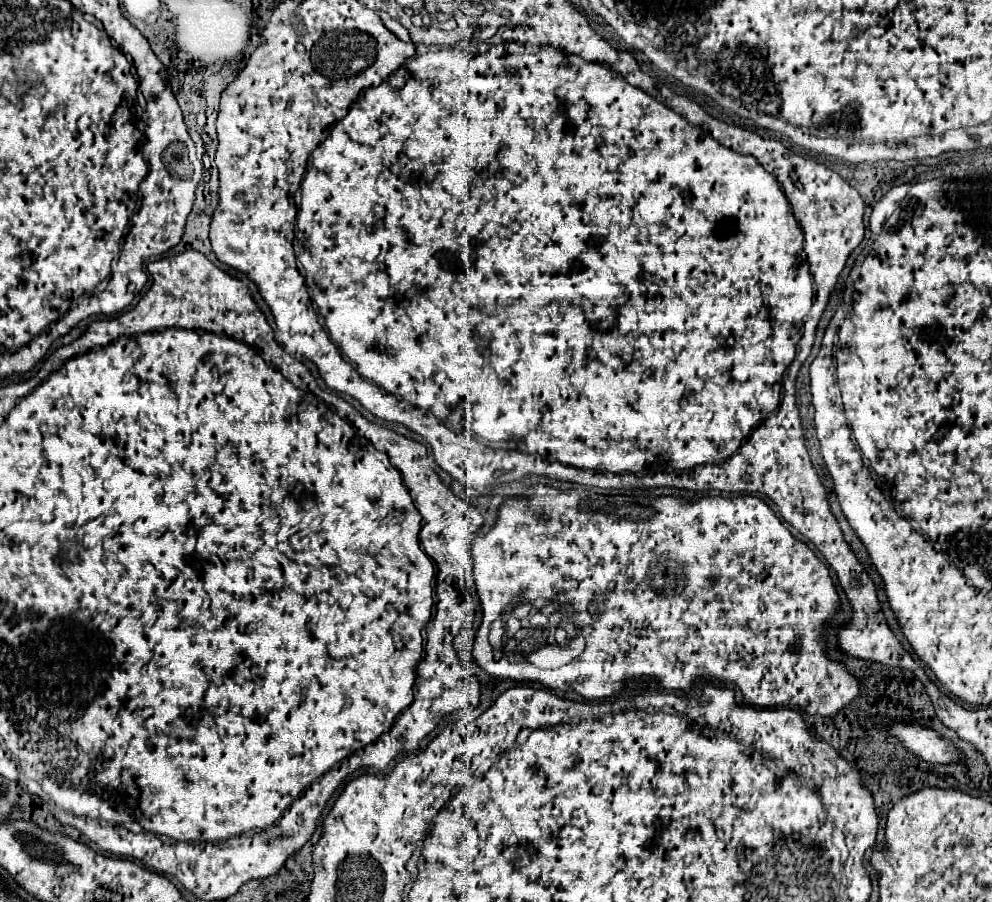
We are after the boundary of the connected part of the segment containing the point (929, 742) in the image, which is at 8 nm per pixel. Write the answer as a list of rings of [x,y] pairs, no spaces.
[[[891,722],[891,730],[893,730],[893,736],[897,736],[911,754],[917,754],[925,762],[949,764],[949,762],[961,760],[961,754],[949,742],[939,738],[933,730],[927,730],[915,724],[905,726],[905,724],[893,724],[893,722]]]

